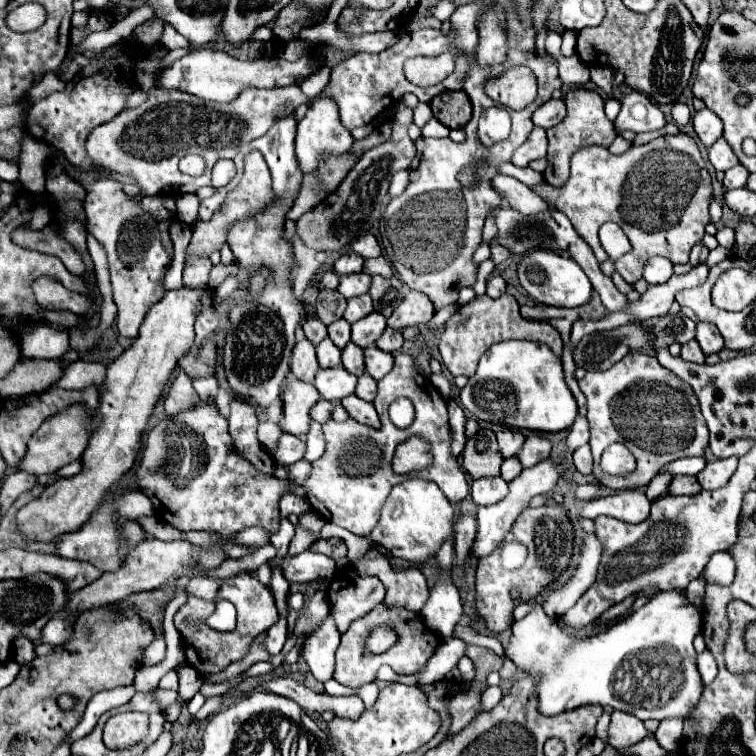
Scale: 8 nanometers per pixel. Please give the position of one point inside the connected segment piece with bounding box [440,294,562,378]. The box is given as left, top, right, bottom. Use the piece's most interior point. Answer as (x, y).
(475, 327)

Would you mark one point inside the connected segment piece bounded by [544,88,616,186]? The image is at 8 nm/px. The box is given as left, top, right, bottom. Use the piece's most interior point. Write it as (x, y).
(585, 124)

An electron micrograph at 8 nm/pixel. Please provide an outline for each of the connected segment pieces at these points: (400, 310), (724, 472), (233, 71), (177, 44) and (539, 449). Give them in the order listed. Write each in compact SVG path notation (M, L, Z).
M408 292L400 306L388 318L388 326L396 330L404 330L408 326L426 324L434 316L432 302L422 292Z
M728 458L728 460L716 460L704 466L704 470L700 470L696 474L702 490L716 490L720 486L724 486L730 476L734 474L738 464L738 458Z
M200 48L192 50L180 60L176 60L170 68L162 70L158 76L158 86L168 90L182 90L188 94L194 94L202 100L212 102L230 102L234 100L246 86L252 88L276 88L276 86L290 86L296 76L310 76L316 72L318 64L312 54L304 54L298 62L286 62L282 58L256 58L256 60L238 60L232 58L228 52L212 50L212 48Z
M170 24L164 26L164 32L162 32L158 44L164 46L164 48L168 48L168 50L174 50L174 48L188 48L188 40L184 40Z
M532 434L526 438L520 454L518 454L518 460L522 462L524 468L530 468L530 466L536 466L538 462L542 460L548 460L550 458L550 442L548 438L544 436L538 436L538 434Z

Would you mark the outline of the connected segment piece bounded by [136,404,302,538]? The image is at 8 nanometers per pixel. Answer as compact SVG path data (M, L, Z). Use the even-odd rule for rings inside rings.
M198 404L196 408L178 414L176 424L184 424L188 432L196 432L196 436L200 436L200 452L204 452L204 460L198 464L196 476L190 476L188 480L184 480L184 484L176 484L176 480L168 480L168 476L160 476L160 472L152 476L152 464L164 464L162 458L168 456L168 428L156 426L148 432L144 440L142 462L136 470L136 482L140 490L152 500L156 518L180 532L210 530L220 532L228 538L250 526L262 526L270 534L278 532L278 502L282 492L292 490L296 494L302 494L302 488L292 486L288 480L260 474L248 460L234 452L234 444L228 434L228 422L214 404Z

